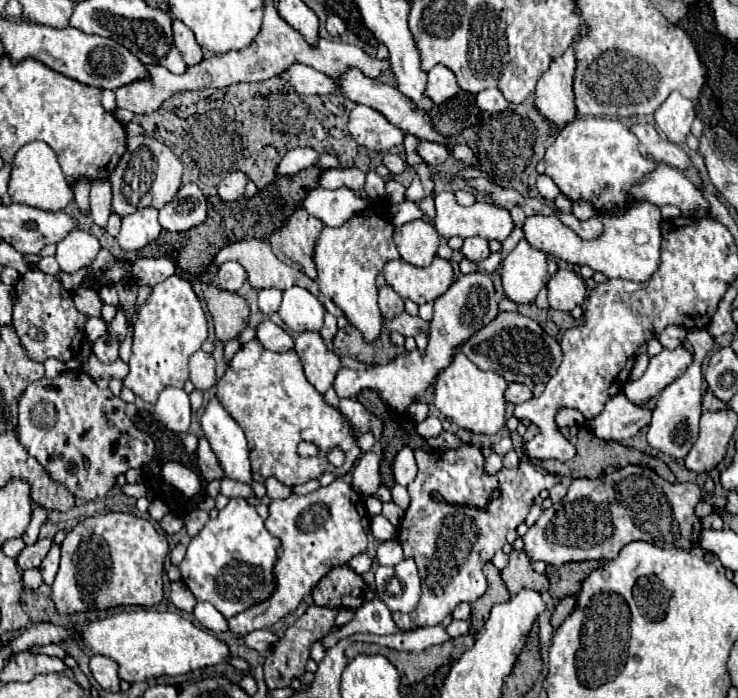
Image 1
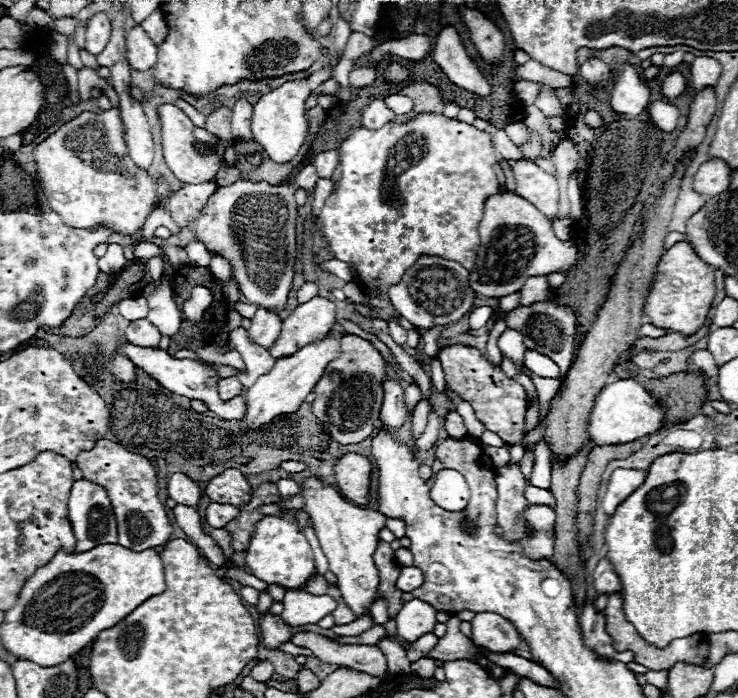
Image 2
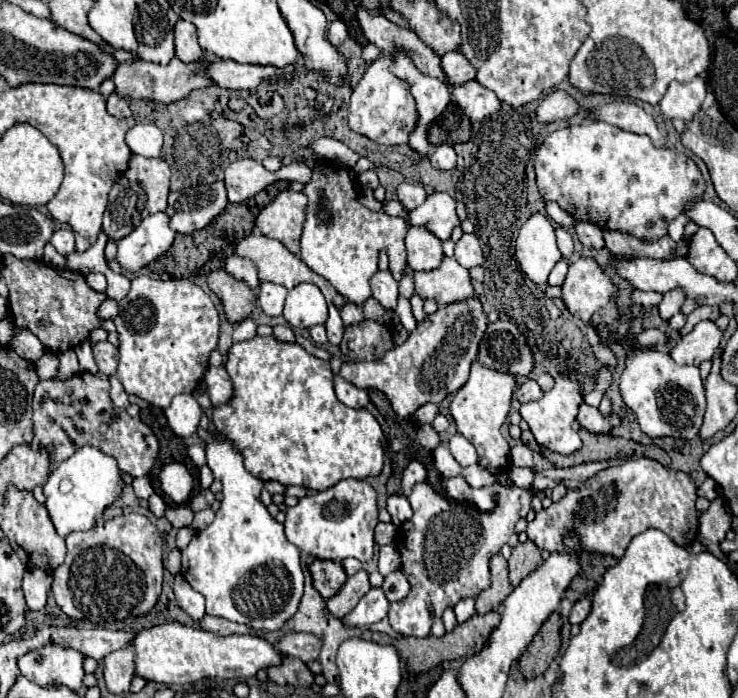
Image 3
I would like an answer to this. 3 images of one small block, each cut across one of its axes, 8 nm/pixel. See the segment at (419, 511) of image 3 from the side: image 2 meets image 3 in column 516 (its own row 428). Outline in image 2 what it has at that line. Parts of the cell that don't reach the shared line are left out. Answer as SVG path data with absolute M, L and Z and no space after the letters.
M448 346L438 352L446 386L454 390L462 400L470 402L474 408L476 418L492 432L496 432L508 446L522 442L522 426L526 416L526 400L524 400L524 388L516 380L508 380L502 368L494 368L488 364L484 356L476 348L470 346Z

